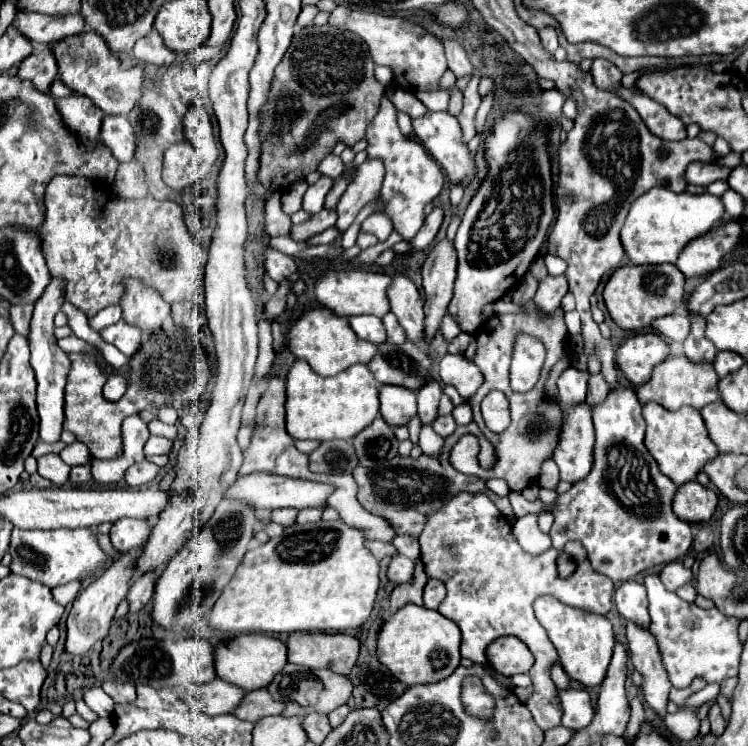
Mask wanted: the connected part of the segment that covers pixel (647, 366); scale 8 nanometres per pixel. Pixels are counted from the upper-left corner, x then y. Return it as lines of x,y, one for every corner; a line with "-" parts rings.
642,332
626,338
616,350
620,372
634,384
648,382
652,368
670,354
668,344
654,332

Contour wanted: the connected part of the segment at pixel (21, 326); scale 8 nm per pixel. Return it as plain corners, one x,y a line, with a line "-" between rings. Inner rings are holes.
14,304
10,306
10,322
14,326
14,330
22,336
28,334
28,322
32,318
34,312
34,304

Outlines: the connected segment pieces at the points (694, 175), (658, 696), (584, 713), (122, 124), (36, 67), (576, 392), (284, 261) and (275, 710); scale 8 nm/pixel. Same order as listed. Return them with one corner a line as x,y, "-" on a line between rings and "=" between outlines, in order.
690,162
684,178
688,184
698,184
698,186
708,186
716,180
728,180
732,168
718,166
718,164
708,164
708,162
=
628,622
626,638
630,662
634,670
642,674
642,698
658,716
664,718
672,684
668,682
668,674
664,674
664,666
660,666
656,640
648,630
640,630
638,626
632,626
632,622
=
568,690
560,692
562,702
562,726
572,730
582,730
590,726
594,718
594,706
586,690
=
104,116
100,140
112,150
118,162
132,162
136,158
136,132
124,116
=
42,46
36,52
32,52
24,62
20,62
18,76
22,80
30,80
38,90
48,92
52,80
58,74
56,58
52,54
52,46
=
566,368
562,376
558,378
558,400
562,404
580,404
586,398
588,390
588,372
576,370
576,368
=
266,248
266,252
264,252
264,268
266,268
266,274
276,282
292,278
294,272
296,272
294,260
290,256
274,250
274,248
=
260,688
244,694
240,706
234,710
234,716
238,716
240,720
256,722
262,716
274,716
274,714
280,714
282,710
284,710
284,704
276,702
266,688

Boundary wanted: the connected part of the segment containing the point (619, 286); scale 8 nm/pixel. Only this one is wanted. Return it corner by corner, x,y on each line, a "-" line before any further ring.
656,264
656,266
620,266
612,272
604,286
604,302
610,312
610,318
624,330
644,330
650,328
652,322
660,316
672,314
684,298
684,274
676,268
676,264

